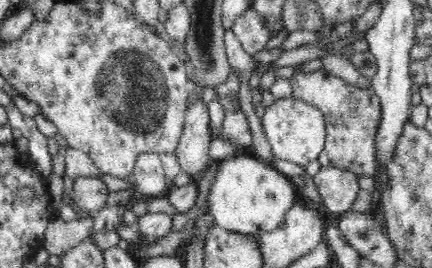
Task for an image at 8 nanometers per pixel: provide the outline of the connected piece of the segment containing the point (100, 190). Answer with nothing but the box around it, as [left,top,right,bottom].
[69,177,109,213]

